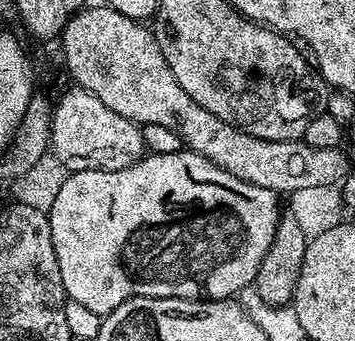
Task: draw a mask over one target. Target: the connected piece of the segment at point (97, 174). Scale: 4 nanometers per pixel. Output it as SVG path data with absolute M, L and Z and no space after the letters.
M181 149L174 153L162 153L161 155L154 155L151 153L145 154L144 158L136 163L131 163L126 169L118 169L117 171L73 171L69 174L68 179L63 182L62 187L58 191L57 197L54 198L53 207L49 209L48 220L50 221L50 237L54 241L54 253L58 257L58 273L62 277L62 285L64 286L64 293L68 299L79 301L82 305L86 305L86 309L98 313L102 317L109 315L112 310L118 305L122 305L125 299L134 299L137 295L142 297L150 297L151 299L228 299L235 296L238 291L244 286L255 284L256 274L262 265L262 257L266 257L266 249L270 247L270 241L274 239L276 226L280 224L282 218L282 210L276 204L278 195L270 189L259 188L258 185L248 184L246 181L239 180L238 177L232 176L226 169L220 168L216 164L212 164L206 157L196 155L195 152L187 149Z

